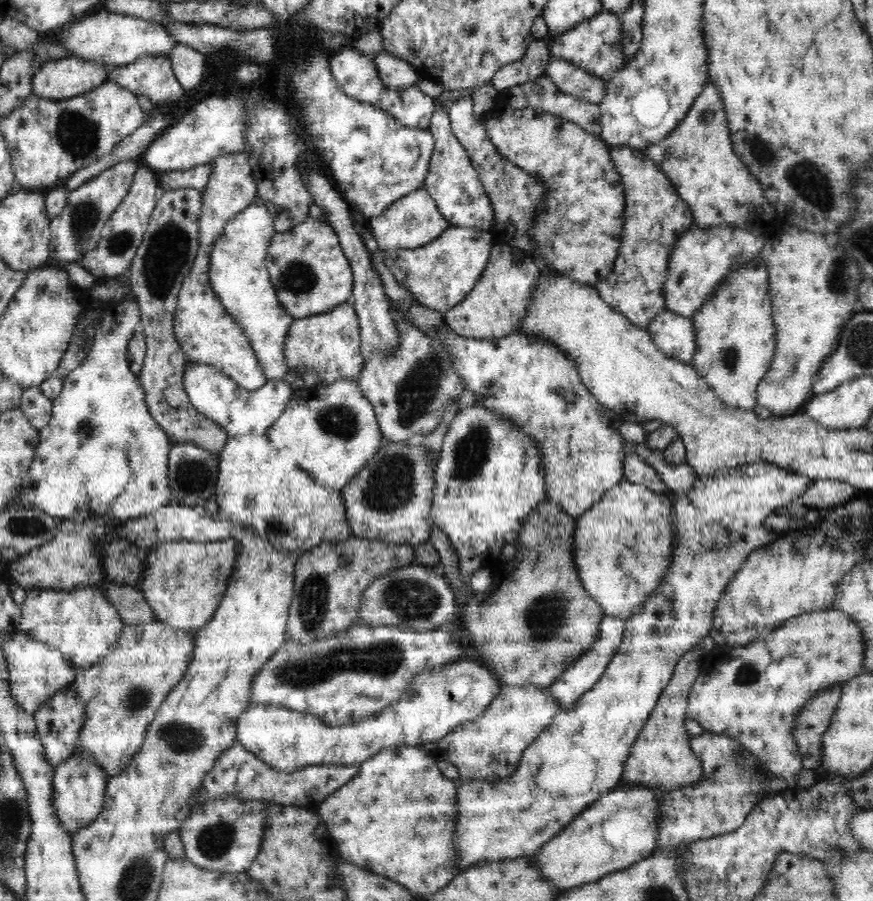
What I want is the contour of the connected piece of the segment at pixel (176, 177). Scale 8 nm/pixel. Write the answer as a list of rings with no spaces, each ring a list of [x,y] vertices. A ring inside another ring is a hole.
[[[211,164],[196,165],[188,170],[177,170],[164,173],[160,178],[160,186],[158,185],[158,196],[162,191],[176,190],[176,188],[194,188],[196,191],[203,192],[207,187],[211,172]]]

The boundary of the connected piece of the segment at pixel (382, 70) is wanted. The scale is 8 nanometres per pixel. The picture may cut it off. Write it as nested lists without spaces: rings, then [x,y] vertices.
[[[386,51],[378,53],[373,61],[387,88],[403,91],[416,85],[420,78],[420,73],[413,64]]]

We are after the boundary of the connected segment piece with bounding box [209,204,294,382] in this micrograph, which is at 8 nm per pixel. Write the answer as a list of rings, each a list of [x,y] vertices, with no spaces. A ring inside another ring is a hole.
[[[250,205],[226,223],[210,255],[210,284],[224,309],[239,324],[250,341],[267,381],[286,381],[286,338],[294,319],[280,304],[265,260],[270,240],[276,234],[274,217],[264,205]]]

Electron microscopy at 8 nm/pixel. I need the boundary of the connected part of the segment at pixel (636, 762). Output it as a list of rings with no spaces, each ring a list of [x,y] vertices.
[[[708,635],[678,661],[671,681],[662,691],[658,704],[632,745],[621,783],[634,783],[634,785],[648,786],[648,789],[662,789],[664,793],[670,793],[680,787],[696,786],[704,782],[702,763],[691,749],[689,740],[692,736],[688,737],[684,729],[684,718],[687,717],[690,691],[704,660],[715,645],[714,635]]]

